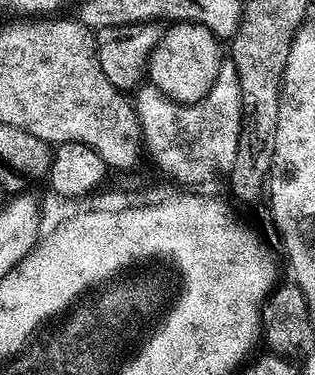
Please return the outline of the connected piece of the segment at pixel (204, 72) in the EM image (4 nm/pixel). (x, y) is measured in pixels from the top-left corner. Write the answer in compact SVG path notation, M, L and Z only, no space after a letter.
M177 22L169 25L161 33L160 42L154 48L152 59L148 62L148 75L151 85L160 90L173 102L193 103L202 100L210 92L214 80L218 76L218 68L222 61L220 55L221 43L215 34L210 33L204 26L193 22Z

